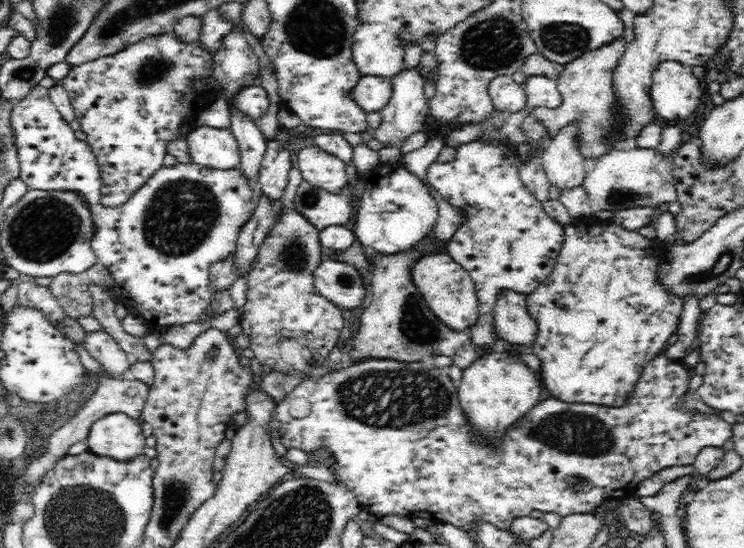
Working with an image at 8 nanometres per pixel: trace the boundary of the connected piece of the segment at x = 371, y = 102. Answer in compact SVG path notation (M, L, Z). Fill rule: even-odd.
M371 76L362 77L352 90L355 101L363 107L366 113L381 111L392 94L394 78Z

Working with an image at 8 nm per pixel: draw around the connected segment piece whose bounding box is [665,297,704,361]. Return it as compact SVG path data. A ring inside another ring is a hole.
M688 297L684 300L677 331L675 332L678 341L673 348L669 348L665 353L669 359L684 360L686 355L684 351L698 336L698 326L703 312L695 297Z

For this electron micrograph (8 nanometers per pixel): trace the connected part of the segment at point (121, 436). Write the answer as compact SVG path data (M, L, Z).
M122 412L96 419L89 427L86 439L88 451L120 462L144 454L146 447L141 420L130 418Z

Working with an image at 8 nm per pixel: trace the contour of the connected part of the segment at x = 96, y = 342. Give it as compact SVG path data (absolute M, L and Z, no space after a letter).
M106 331L86 332L83 341L85 349L96 362L102 364L103 370L113 379L121 378L130 370L133 359Z

